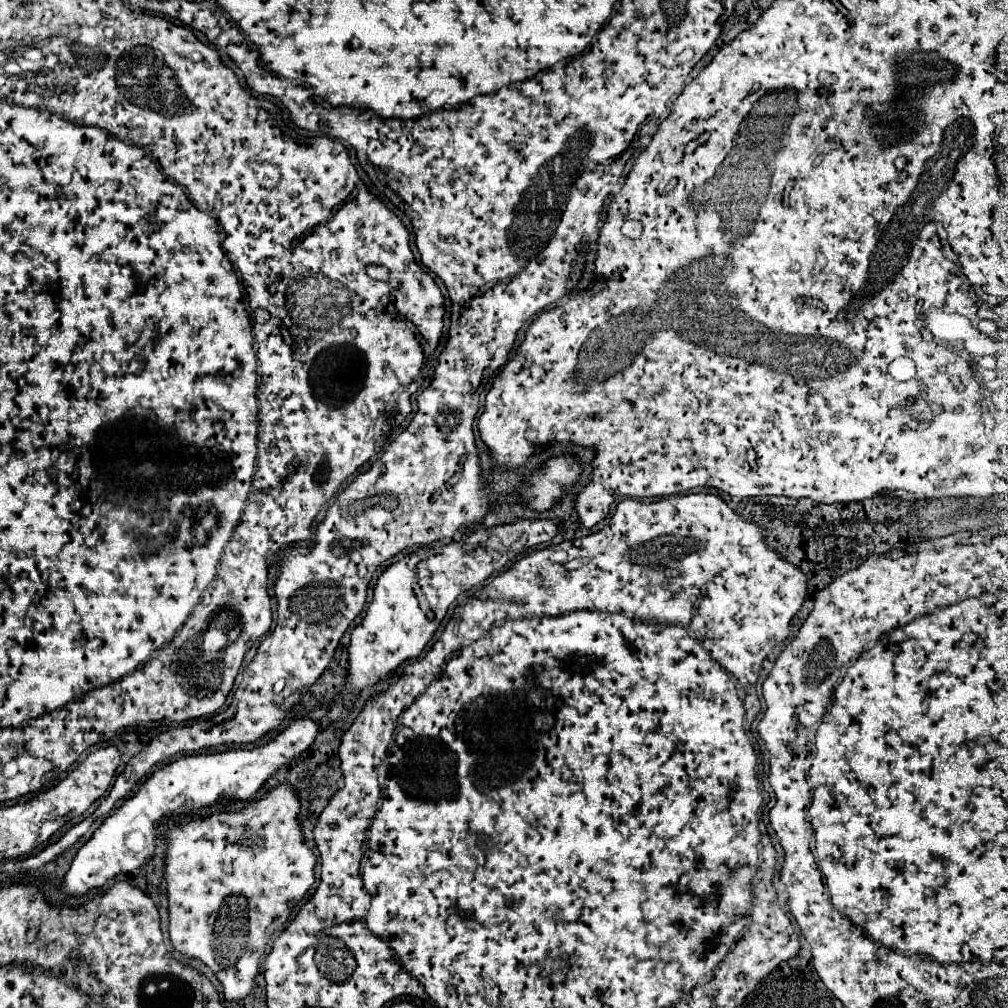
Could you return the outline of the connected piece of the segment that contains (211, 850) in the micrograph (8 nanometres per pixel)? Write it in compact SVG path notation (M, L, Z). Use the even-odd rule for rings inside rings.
M278 785L276 789L272 789L268 795L264 795L260 801L248 805L242 811L236 813L214 813L206 819L184 819L182 825L168 829L168 849L166 849L166 883L168 883L168 913L170 913L170 941L174 945L174 949L186 957L192 957L200 963L204 963L208 969L214 971L214 975L218 977L218 981L224 987L224 999L226 1001L242 1001L252 989L254 989L254 977L258 975L258 963L260 957L266 953L268 941L272 939L272 935L276 931L282 931L290 913L292 913L292 905L298 905L298 901L304 899L304 895L308 893L308 889L314 883L314 865L316 865L316 857L314 853L304 845L304 839L300 835L298 829L298 797L294 793L294 789L290 785Z

